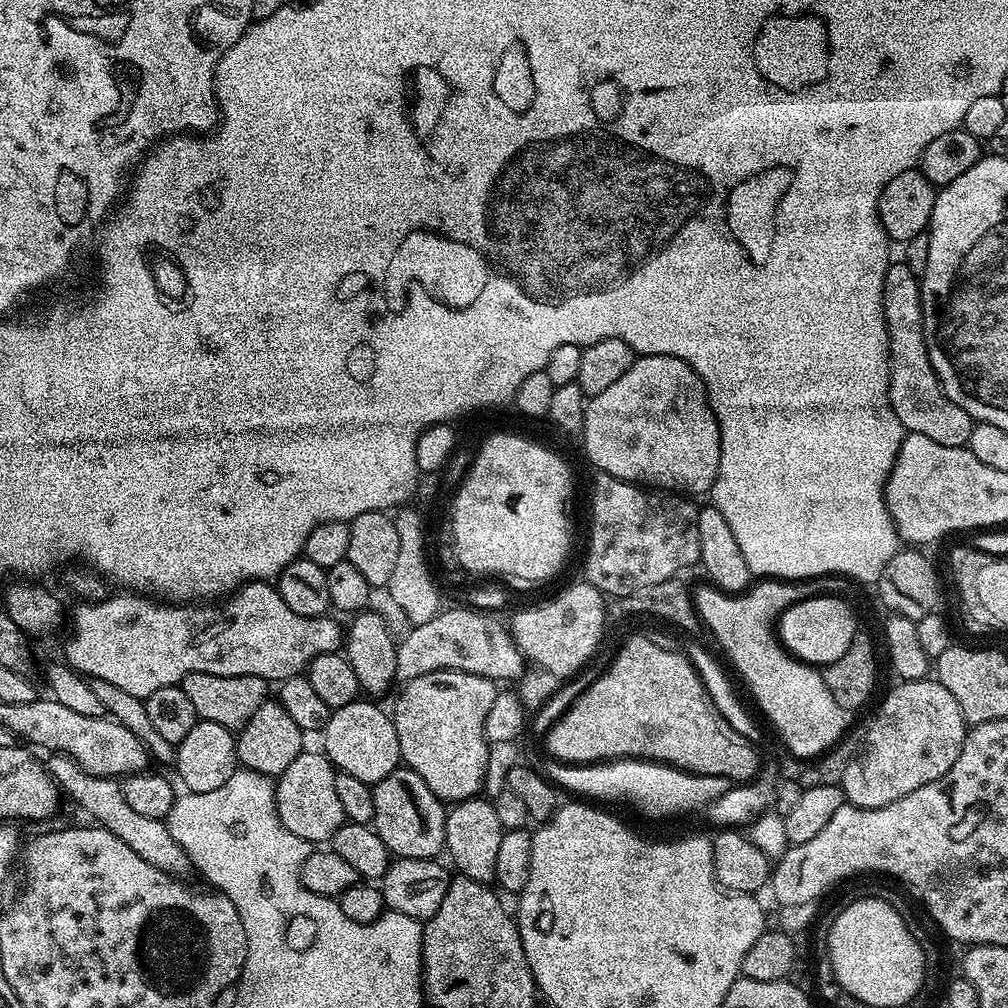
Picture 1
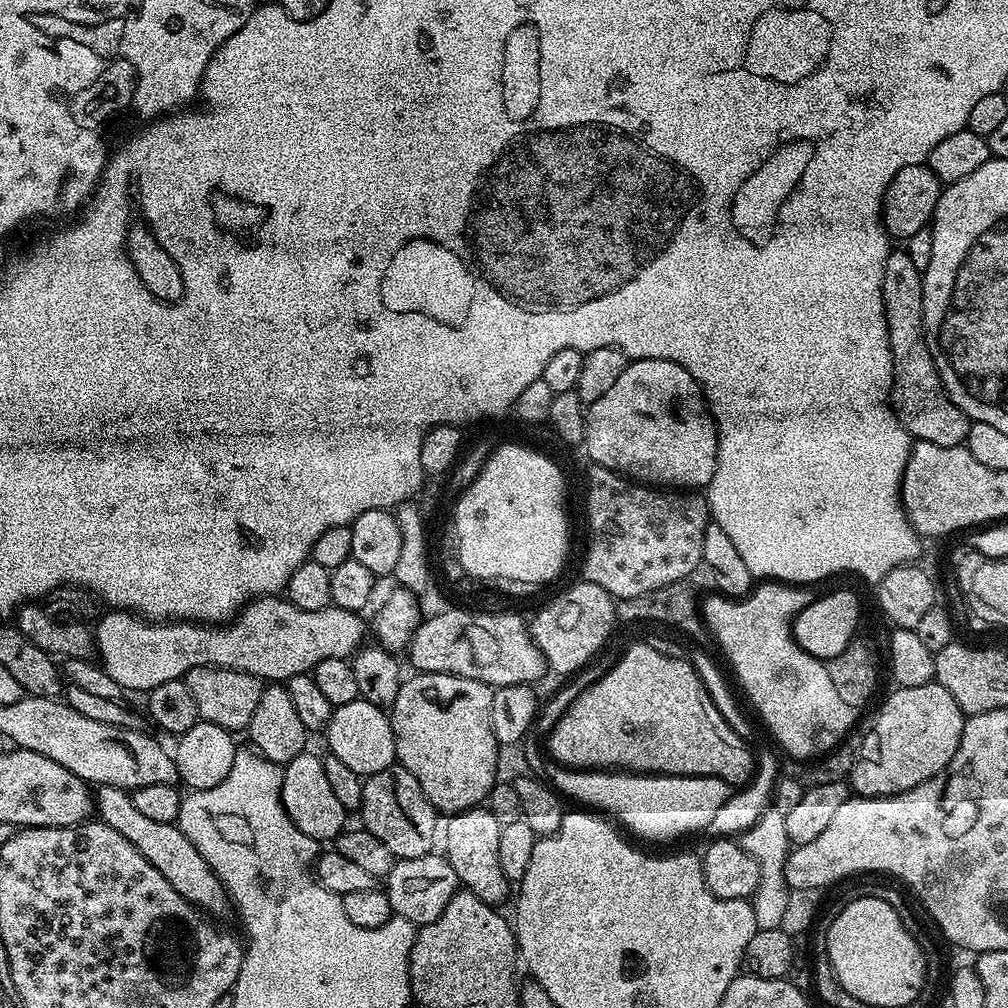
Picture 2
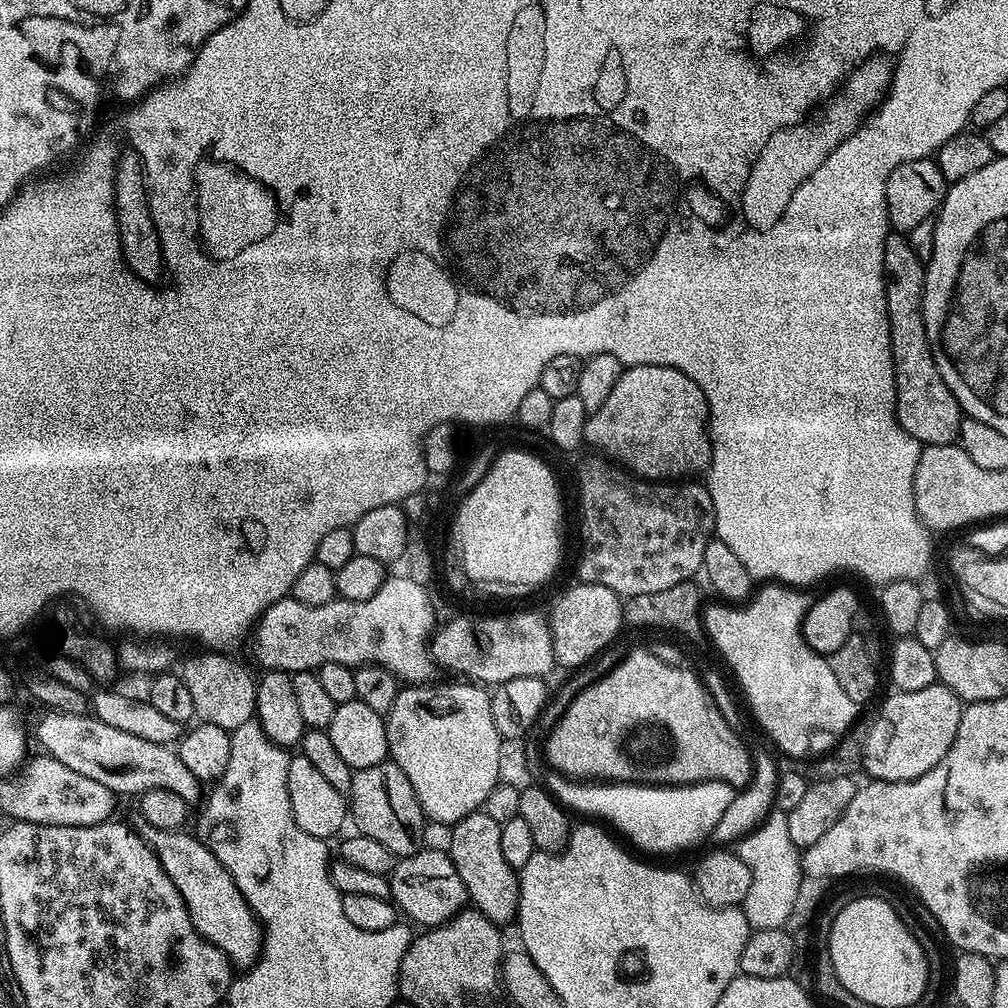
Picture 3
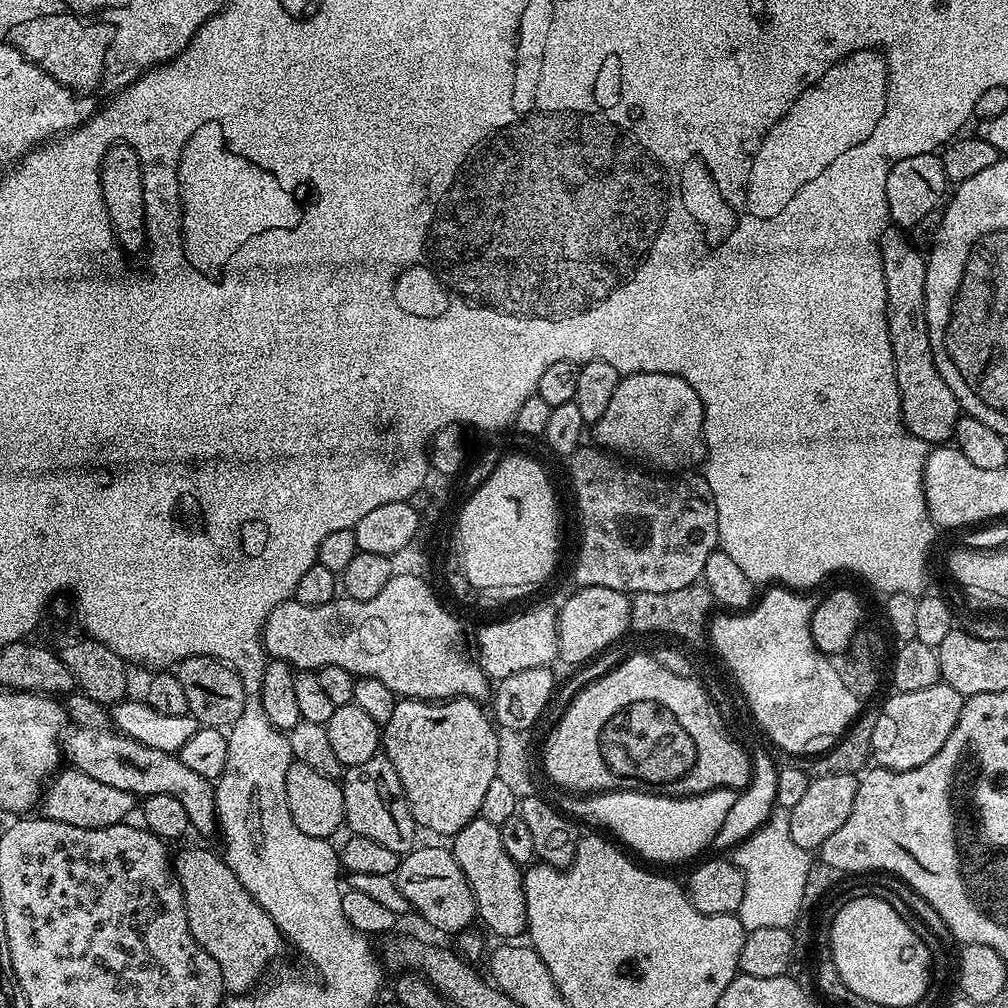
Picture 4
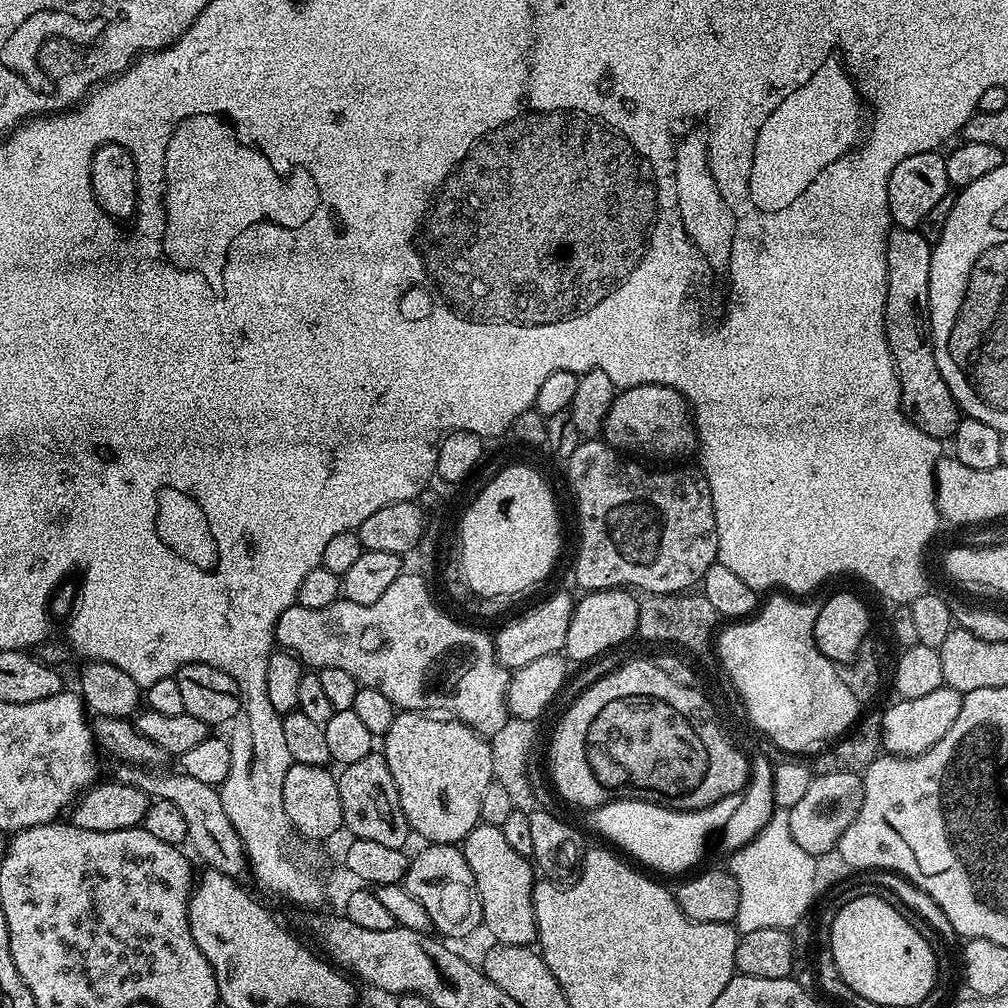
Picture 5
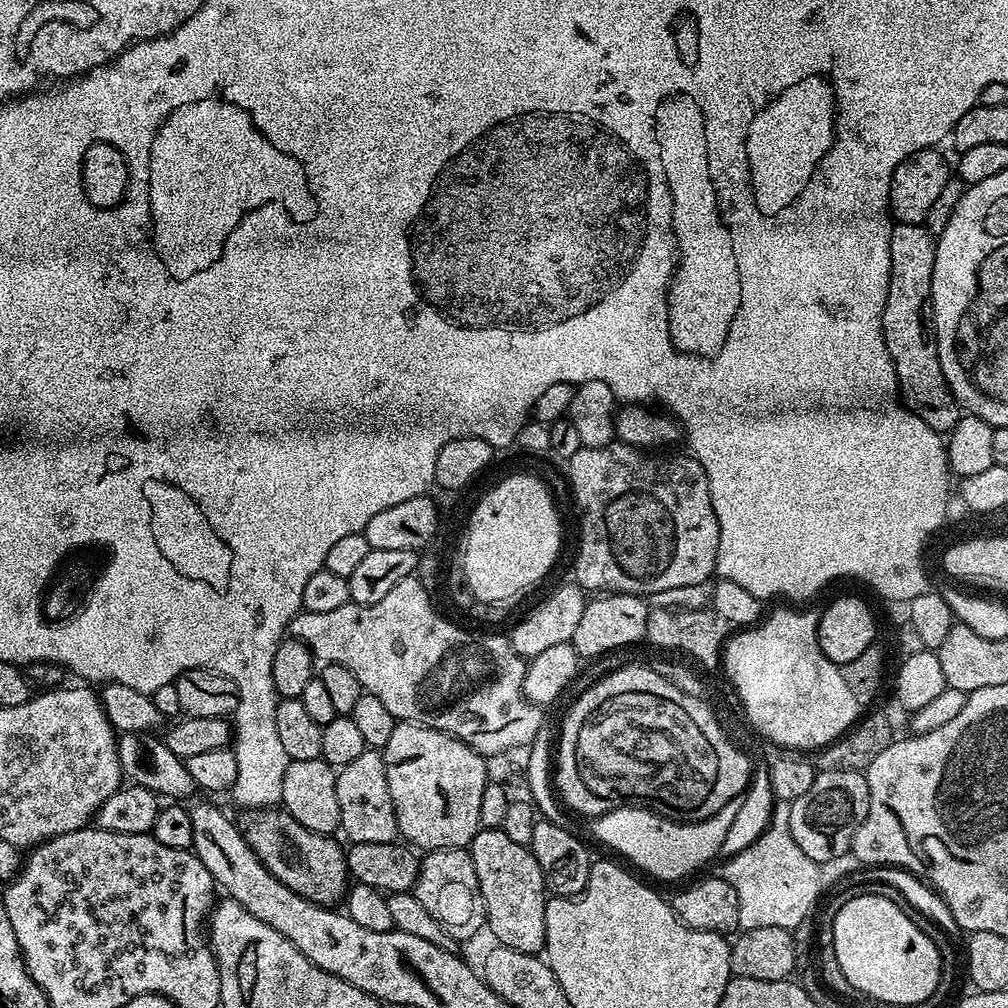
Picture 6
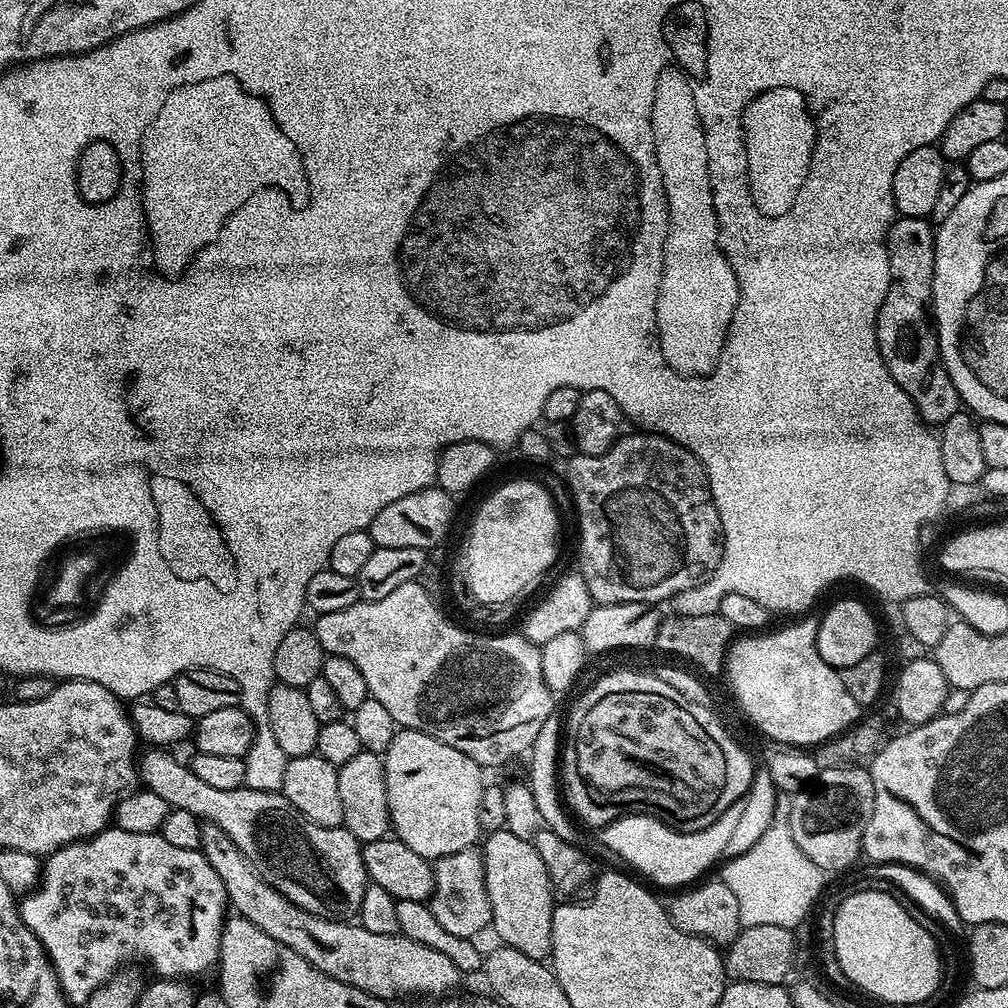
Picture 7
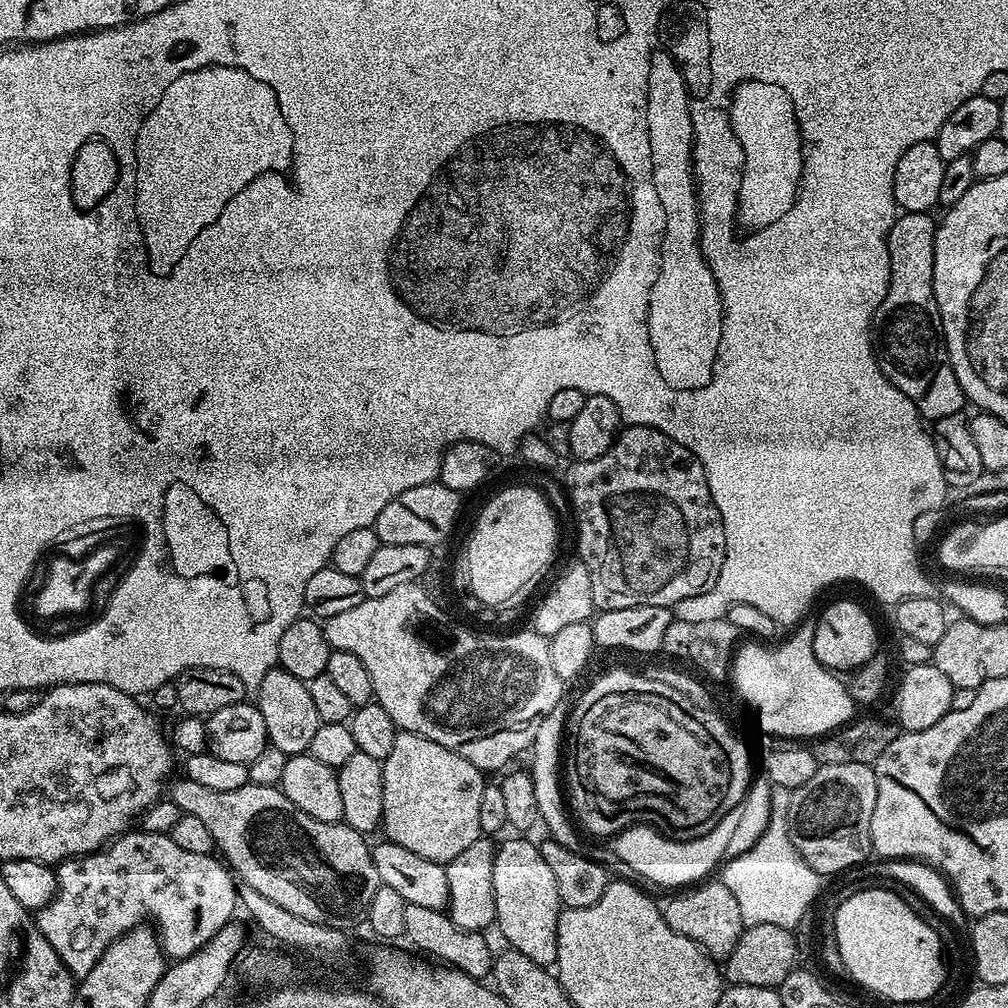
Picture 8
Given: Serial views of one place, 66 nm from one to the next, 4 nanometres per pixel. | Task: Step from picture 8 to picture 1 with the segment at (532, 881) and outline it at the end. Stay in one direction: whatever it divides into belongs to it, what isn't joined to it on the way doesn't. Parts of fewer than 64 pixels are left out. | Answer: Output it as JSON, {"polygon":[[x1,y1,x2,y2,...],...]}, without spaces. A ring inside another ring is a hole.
{"polygon":[[473,798,453,803,444,818,444,846,446,856,452,859,451,867,456,867,459,875,470,878,477,886,488,886,495,881,494,862,498,859,498,846,506,830,498,822,492,800,484,799]]}

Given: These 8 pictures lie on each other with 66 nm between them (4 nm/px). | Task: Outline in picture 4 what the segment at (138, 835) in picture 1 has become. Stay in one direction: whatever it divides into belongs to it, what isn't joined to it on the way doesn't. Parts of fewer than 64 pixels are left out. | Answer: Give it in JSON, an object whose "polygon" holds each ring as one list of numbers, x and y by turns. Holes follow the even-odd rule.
{"polygon":[[184,848,175,853,174,871,184,889,184,909,190,934,194,934,198,946,218,962,222,982,229,993,251,993,265,979,264,971,286,948,278,926,248,893,246,886,238,882,238,874,230,870,223,855,216,853,215,856,208,848]]}

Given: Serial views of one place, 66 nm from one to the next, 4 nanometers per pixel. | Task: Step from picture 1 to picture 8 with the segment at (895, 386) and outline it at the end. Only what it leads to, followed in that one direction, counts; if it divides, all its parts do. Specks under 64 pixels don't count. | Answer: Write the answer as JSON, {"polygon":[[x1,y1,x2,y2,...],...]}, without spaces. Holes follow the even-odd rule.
{"polygon":[[901,211,897,215,894,226,890,226,890,234,888,235,888,253,890,254,890,286,886,290,886,298,882,298,882,302,878,306,878,310,872,319,872,346,876,354,876,361,880,363,882,374,886,374,886,378,894,386,898,386,898,390,902,390,902,394,906,394,906,398,910,398,910,402,914,402,914,406,920,411,921,417,925,421,935,422,942,418,950,418,950,414,958,414,964,412,966,406,966,397,962,386,958,382,958,378,954,374,954,366,948,357,948,348,944,344,943,335,938,331,940,328,940,311,938,310,938,302,934,298,934,242,936,241,937,221,931,220,933,217,926,212,905,212]]}

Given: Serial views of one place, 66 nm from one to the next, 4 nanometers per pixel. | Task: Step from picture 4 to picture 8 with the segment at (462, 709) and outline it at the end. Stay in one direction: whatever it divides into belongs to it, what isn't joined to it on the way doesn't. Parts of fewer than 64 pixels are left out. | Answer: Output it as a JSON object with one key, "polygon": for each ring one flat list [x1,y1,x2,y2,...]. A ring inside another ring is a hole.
{"polygon":[[400,732,394,750,382,763,380,823,387,839,443,865,481,839,478,809,486,783,481,769,454,754,454,750,446,750,446,746,438,746,438,742,413,732]]}

